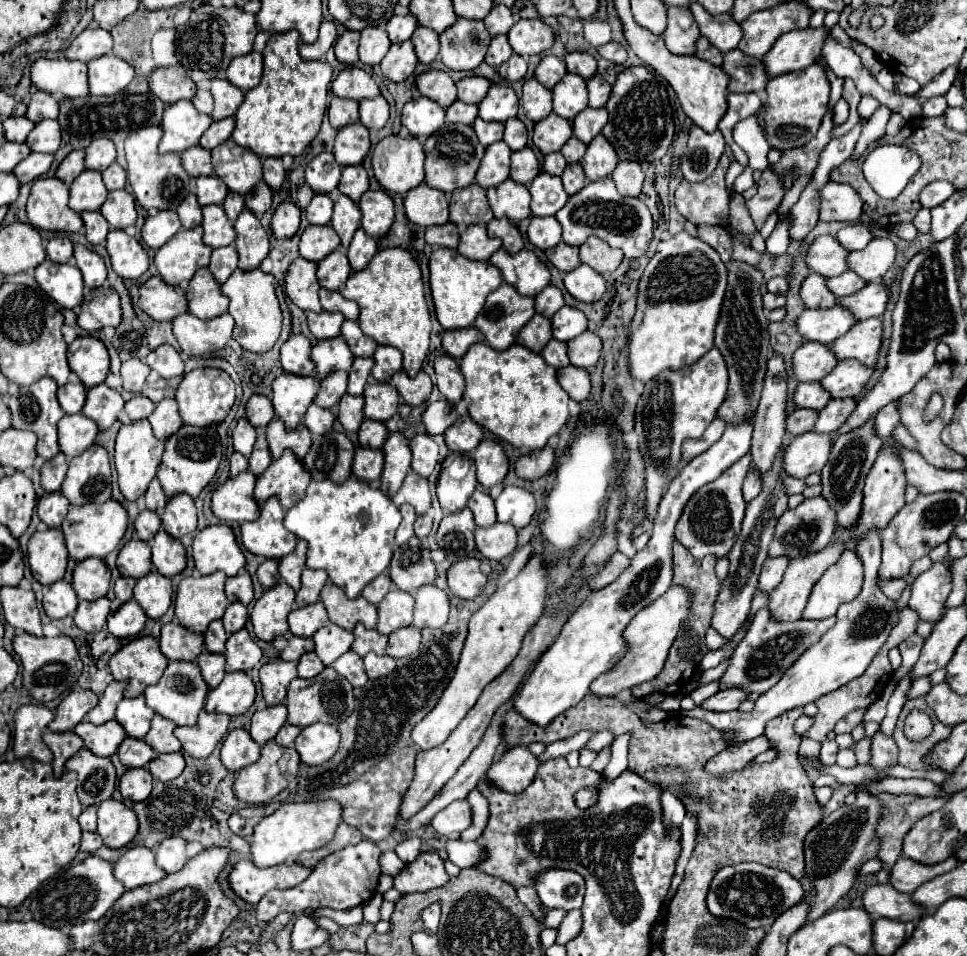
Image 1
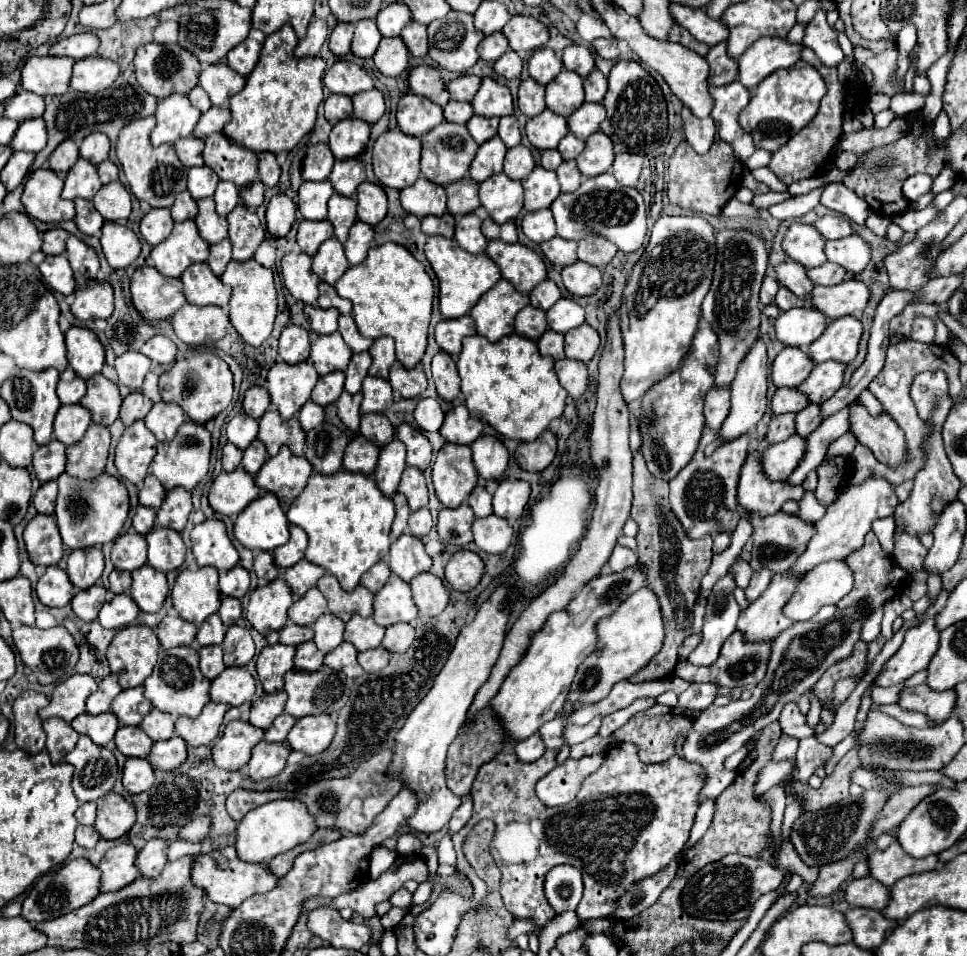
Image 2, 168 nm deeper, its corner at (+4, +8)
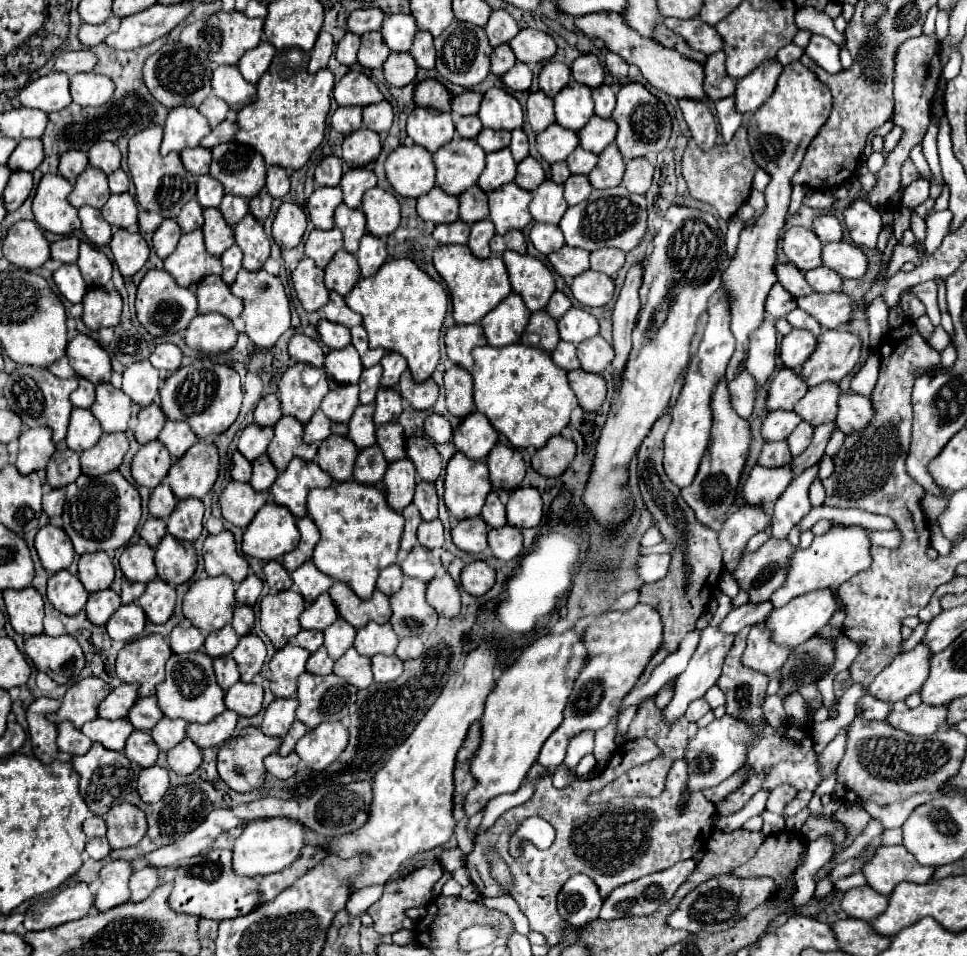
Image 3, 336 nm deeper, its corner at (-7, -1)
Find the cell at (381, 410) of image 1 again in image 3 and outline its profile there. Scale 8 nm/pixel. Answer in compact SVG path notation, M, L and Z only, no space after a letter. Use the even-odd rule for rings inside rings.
M379 389L375 405L377 405L375 415L373 415L375 425L383 425L383 423L389 423L389 421L395 421L403 411L403 399L393 389Z

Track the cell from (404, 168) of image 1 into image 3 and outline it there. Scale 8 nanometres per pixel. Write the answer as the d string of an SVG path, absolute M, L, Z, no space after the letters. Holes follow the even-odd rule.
M401 145L385 161L391 187L401 197L421 197L435 187L435 163L425 147Z

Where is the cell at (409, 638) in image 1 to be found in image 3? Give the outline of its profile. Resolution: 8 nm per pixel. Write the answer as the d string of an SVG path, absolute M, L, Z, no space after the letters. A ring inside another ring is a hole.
M405 637L405 639L401 639L399 645L397 645L397 651L395 651L395 655L399 659L403 659L403 661L417 659L421 653L423 653L423 643L421 643L419 637Z

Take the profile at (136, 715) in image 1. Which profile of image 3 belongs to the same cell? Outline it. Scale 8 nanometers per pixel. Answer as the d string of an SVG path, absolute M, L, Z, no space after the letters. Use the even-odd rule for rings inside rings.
M157 697L137 699L137 703L133 705L133 709L127 715L127 719L133 723L133 727L141 729L141 731L153 729L161 717L163 717L163 713L157 705Z

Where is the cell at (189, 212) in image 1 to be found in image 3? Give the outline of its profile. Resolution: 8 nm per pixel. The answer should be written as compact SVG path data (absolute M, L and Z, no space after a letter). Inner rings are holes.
M189 201L189 205L185 205L177 217L177 223L181 227L183 233L191 233L195 229L199 229L203 225L203 209L197 201Z

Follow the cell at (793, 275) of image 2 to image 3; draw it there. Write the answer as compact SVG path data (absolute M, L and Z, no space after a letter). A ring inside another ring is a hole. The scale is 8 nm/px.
M777 263L777 265L775 265L775 275L777 275L777 281L779 281L793 297L801 297L801 295L813 293L813 289L809 289L809 283L805 281L803 273L801 273L793 263Z

